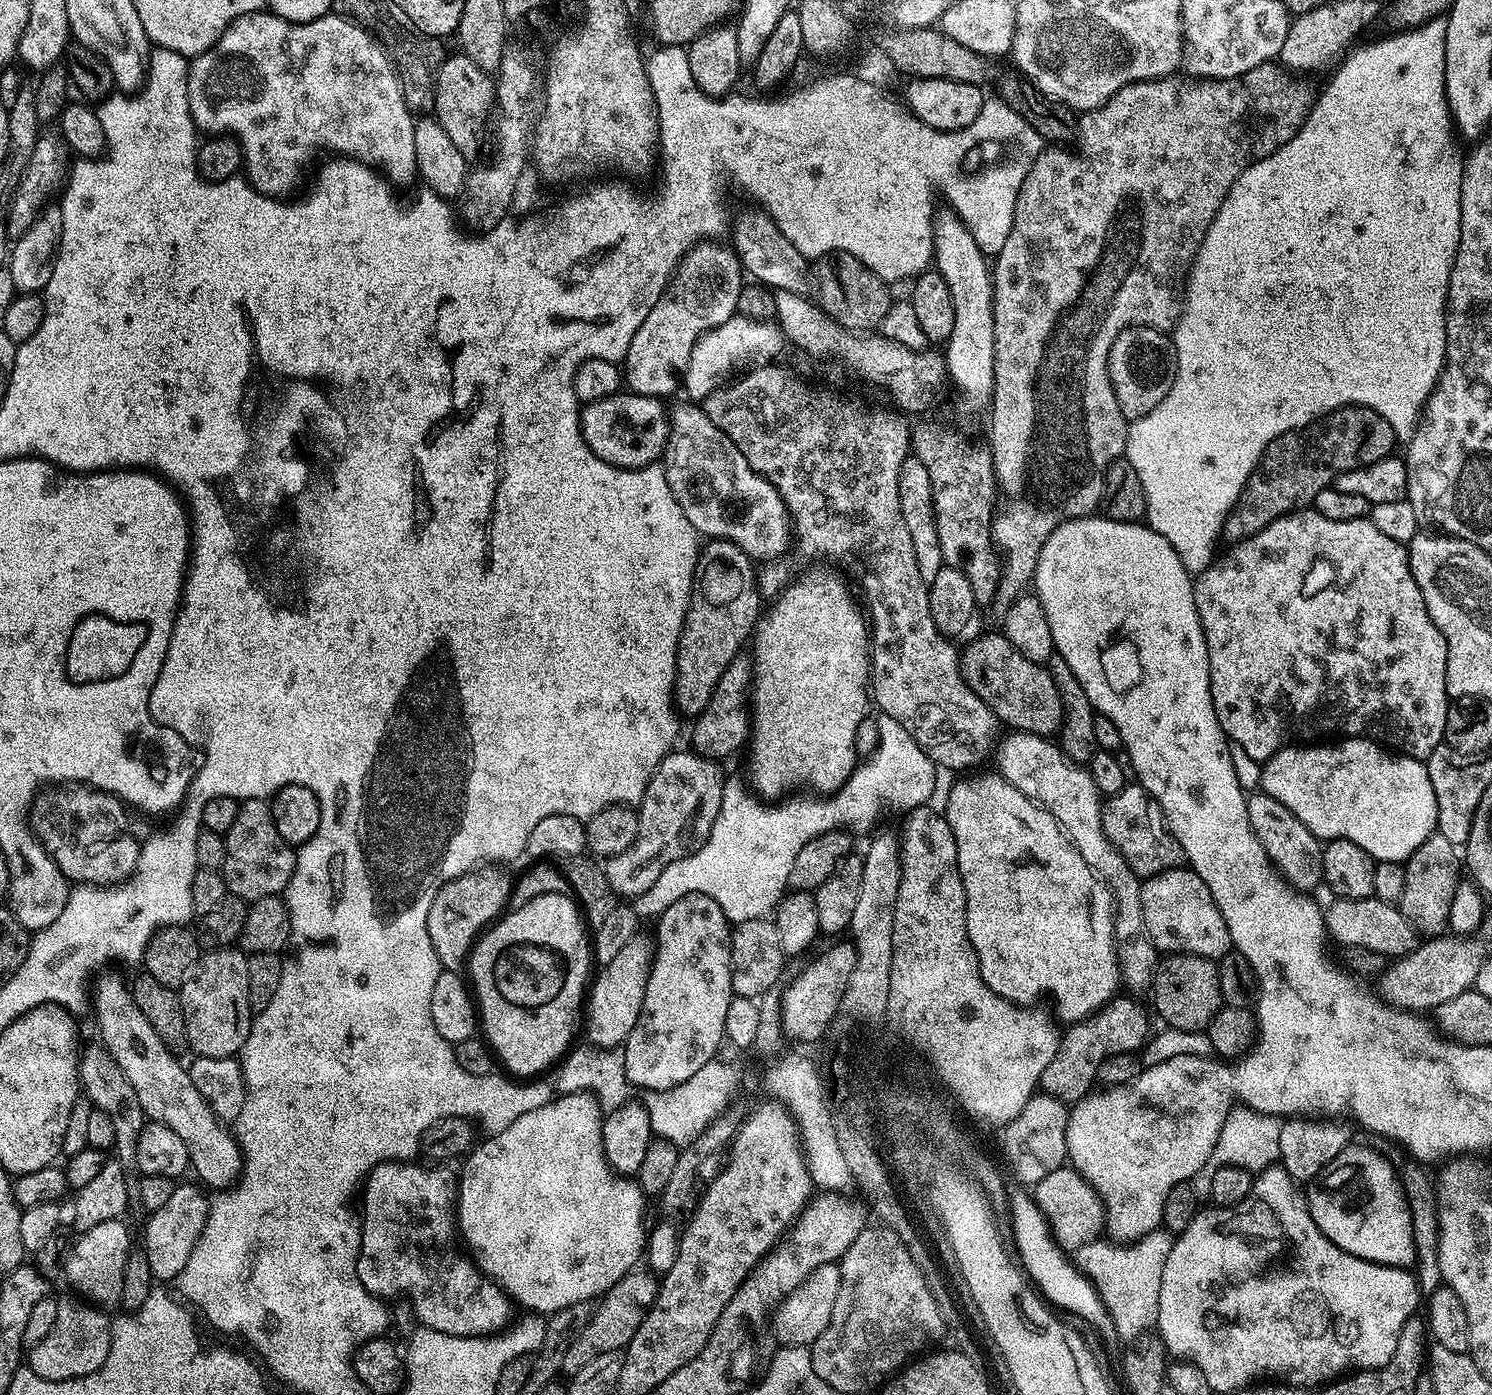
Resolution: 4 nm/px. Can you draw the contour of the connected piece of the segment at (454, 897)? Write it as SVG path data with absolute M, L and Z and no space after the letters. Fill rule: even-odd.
M480 866L466 873L465 876L459 876L457 880L442 885L430 906L428 915L430 942L438 954L441 969L460 972L465 967L474 941L509 907L513 883L513 877L511 875L508 877L500 866Z

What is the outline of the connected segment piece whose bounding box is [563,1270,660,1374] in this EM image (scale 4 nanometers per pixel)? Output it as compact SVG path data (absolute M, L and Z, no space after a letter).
M633 1270L623 1276L610 1291L599 1297L598 1303L591 1309L583 1327L572 1339L563 1364L563 1371L571 1374L582 1370L586 1362L598 1358L598 1354L610 1354L627 1349L636 1331L642 1326L646 1314L652 1308L660 1294L660 1280L651 1271Z

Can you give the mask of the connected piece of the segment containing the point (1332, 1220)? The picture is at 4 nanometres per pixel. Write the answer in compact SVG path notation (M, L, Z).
M1349 1143L1311 1181L1307 1189L1308 1209L1322 1234L1342 1250L1375 1264L1389 1264L1392 1268L1411 1269L1416 1261L1416 1242L1412 1225L1412 1210L1404 1196L1397 1169L1380 1152L1364 1144Z

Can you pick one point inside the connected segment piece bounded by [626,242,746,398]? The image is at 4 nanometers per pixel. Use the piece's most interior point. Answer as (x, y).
(704, 292)

